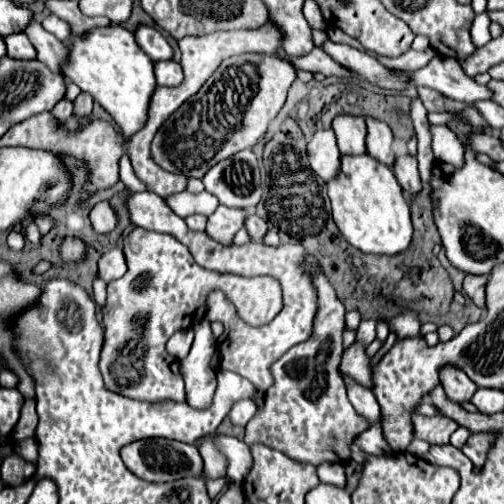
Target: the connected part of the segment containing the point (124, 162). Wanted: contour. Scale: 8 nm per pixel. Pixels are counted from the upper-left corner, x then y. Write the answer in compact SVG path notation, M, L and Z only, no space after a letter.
M125 152L125 154L121 156L121 160L119 160L119 174L121 174L121 180L125 182L127 190L131 190L131 192L143 192L143 190L147 190L147 188L145 188L145 184L143 184L143 182L139 182L139 180L137 180L137 176L133 174L131 160L129 160L127 152Z

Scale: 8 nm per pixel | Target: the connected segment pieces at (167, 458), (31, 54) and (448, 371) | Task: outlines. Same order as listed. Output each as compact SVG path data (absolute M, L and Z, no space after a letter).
M145 438L139 442L131 442L121 448L121 458L133 474L137 474L143 480L155 482L155 484L203 476L203 458L201 458L197 446L167 440L167 438Z
M23 32L21 34L11 34L9 38L5 38L5 44L7 44L7 54L15 60L33 60L33 58L37 58L33 44L27 40L27 36Z
M443 368L441 370L441 384L443 384L447 398L457 404L469 402L477 390L475 382L469 380L469 376L459 368Z

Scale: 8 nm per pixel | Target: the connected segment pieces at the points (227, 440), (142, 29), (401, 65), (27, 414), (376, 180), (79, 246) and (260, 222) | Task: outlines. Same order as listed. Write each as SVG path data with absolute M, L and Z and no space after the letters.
M215 434L213 442L219 448L219 452L223 452L223 456L227 458L227 478L243 480L253 464L249 446L243 440L225 434Z
M139 26L135 32L137 44L143 48L143 52L153 60L171 60L173 58L173 50L167 44L167 40L161 36L161 32L157 32L155 28L147 28L147 26Z
M409 50L405 52L403 56L397 56L397 58L387 58L387 56L377 56L379 64L383 64L385 68L391 68L391 70L419 70L423 68L431 58L435 56L435 50L427 50L427 52L415 52L415 50Z
M24 399L21 418L19 418L17 426L13 428L13 438L25 440L25 438L35 436L38 421L38 414L35 412L35 399Z
M369 154L341 156L341 174L327 182L327 188L331 198L331 216L351 246L367 254L385 256L395 256L409 248L413 236L409 204L391 168L379 164Z
M67 236L61 246L61 256L67 262L77 263L85 258L85 248L87 244L83 244L83 240L79 240L77 236Z
M253 214L253 216L249 216L249 218L245 220L245 228L247 228L251 240L255 240L255 242L263 242L265 234L269 232L267 222L265 222L263 218L259 218L257 214Z

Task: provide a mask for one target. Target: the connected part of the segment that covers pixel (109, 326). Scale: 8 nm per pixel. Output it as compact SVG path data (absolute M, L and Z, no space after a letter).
M135 226L123 238L123 254L127 272L107 286L107 304L101 310L105 318L105 344L99 362L105 386L121 396L147 402L185 400L179 364L167 354L165 344L175 332L189 330L205 318L209 292L221 290L251 326L271 322L283 308L281 288L273 276L247 278L207 270L171 234Z

